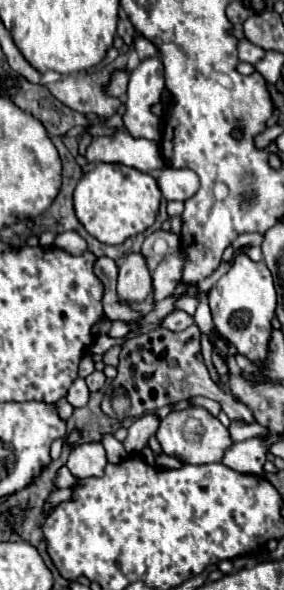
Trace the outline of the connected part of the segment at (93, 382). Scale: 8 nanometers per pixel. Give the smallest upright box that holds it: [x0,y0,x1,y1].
[85,372,105,392]

